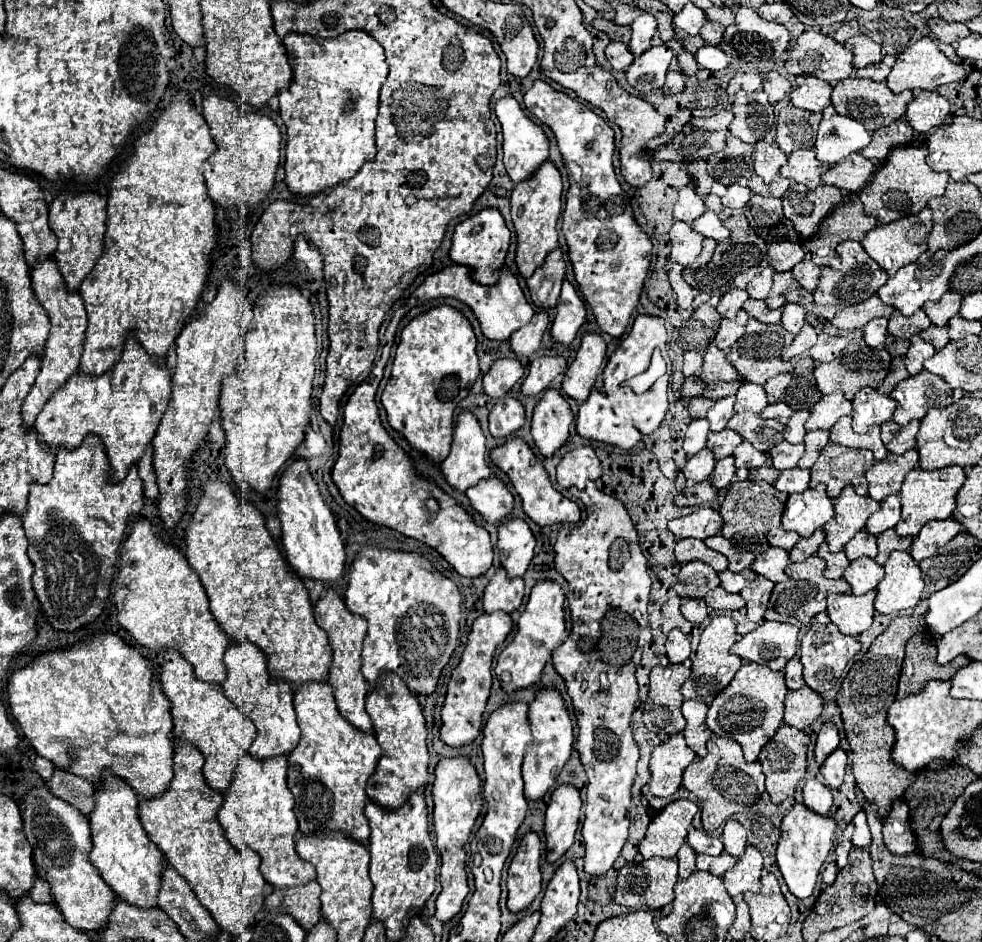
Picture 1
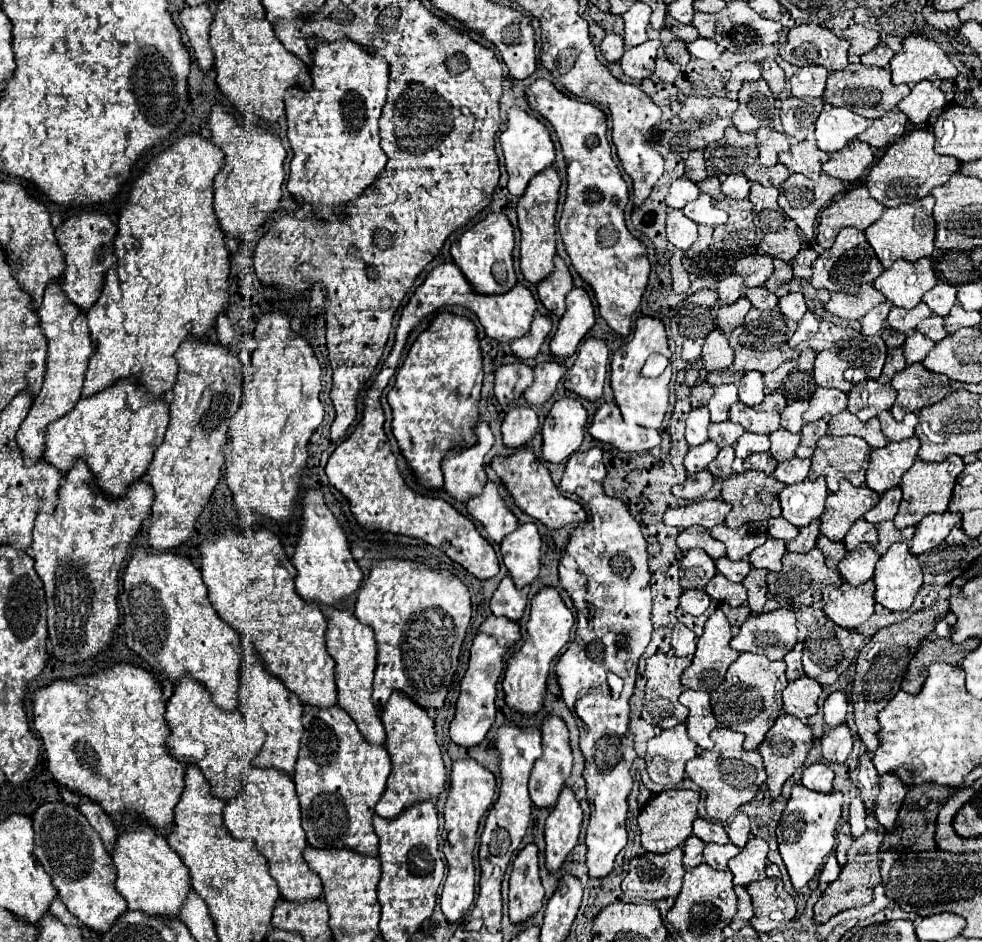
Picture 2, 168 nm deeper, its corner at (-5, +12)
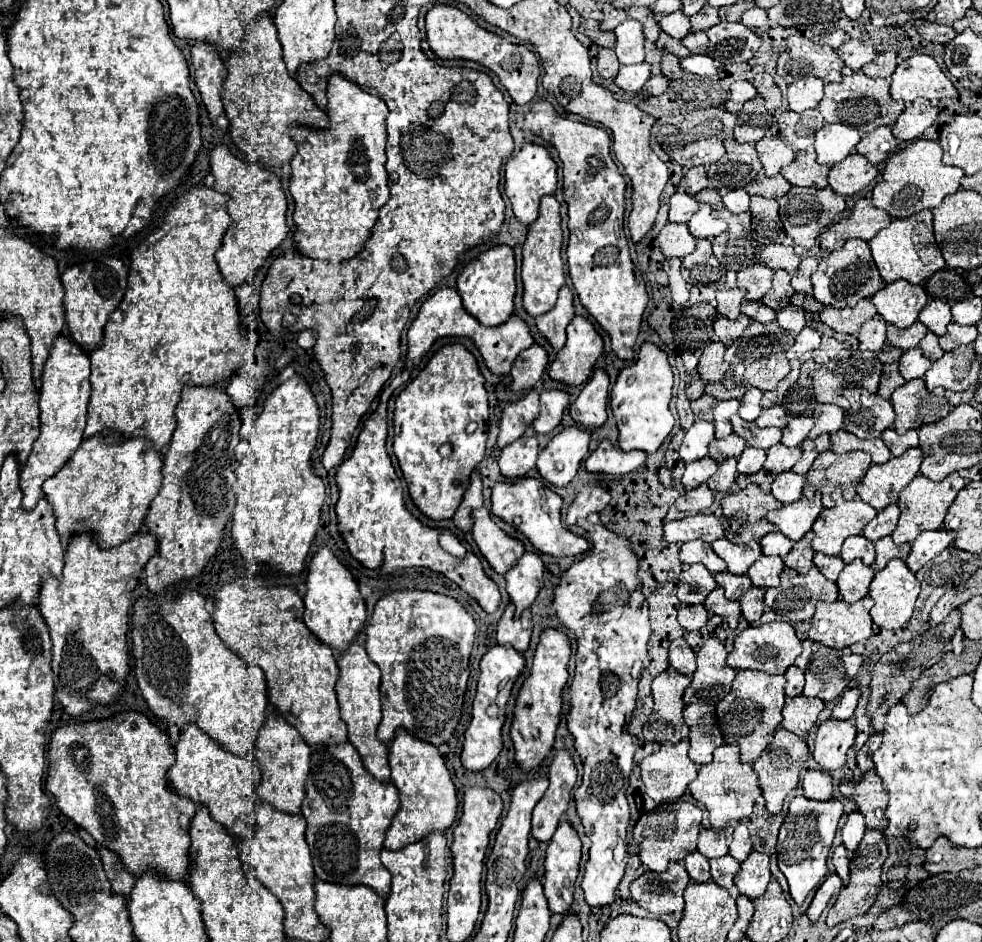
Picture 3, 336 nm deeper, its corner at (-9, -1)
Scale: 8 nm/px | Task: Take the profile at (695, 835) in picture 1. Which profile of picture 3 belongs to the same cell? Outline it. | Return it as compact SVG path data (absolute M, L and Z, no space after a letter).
M702 829L698 837L698 851L708 857L722 857L728 853L728 841L722 831L712 831L712 829Z

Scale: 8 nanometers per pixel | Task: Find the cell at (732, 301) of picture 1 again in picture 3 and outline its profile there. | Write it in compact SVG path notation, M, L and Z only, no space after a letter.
M724 289L716 293L716 311L728 319L740 315L740 303L744 299L744 289Z

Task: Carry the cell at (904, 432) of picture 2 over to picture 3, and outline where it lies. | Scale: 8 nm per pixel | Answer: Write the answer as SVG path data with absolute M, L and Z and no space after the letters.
M886 429L882 433L882 439L892 455L902 455L906 449L918 447L918 433L916 431L908 431L904 435L898 435L894 429Z

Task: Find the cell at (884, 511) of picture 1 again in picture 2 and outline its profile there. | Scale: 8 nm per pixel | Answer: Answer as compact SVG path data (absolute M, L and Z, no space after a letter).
M896 486L896 488L890 488L888 492L884 492L884 494L880 496L880 502L878 502L872 510L868 510L868 512L864 514L864 520L870 522L870 524L880 524L880 522L884 522L884 520L894 520L896 512L898 512L900 498L902 498L900 488L898 488L898 486Z

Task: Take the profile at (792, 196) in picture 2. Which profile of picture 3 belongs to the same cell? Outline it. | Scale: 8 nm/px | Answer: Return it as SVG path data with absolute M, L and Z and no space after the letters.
M792 187L784 197L778 199L780 203L780 219L784 225L784 231L788 237L794 239L796 245L802 245L806 249L814 249L816 237L838 219L838 215L844 211L844 197L834 193L830 187L814 189L814 187Z

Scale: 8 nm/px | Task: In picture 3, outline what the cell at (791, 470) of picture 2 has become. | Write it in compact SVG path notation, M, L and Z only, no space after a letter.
M784 471L774 477L772 483L772 495L782 503L792 503L802 497L802 487L806 483L804 475L798 475L794 471Z

